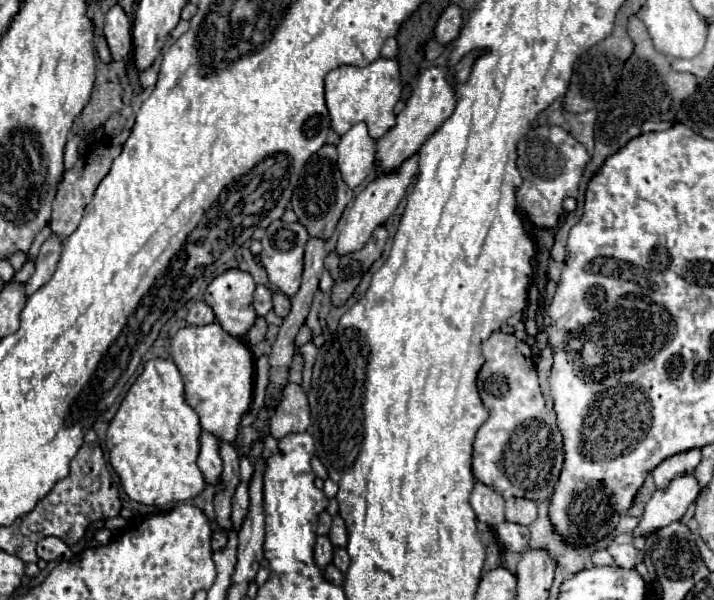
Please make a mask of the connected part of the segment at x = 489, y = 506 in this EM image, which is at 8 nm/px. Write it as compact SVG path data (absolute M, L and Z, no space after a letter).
M476 483L470 495L470 505L478 517L478 521L496 527L500 521L504 521L504 499L500 493L496 493L492 487L484 483Z

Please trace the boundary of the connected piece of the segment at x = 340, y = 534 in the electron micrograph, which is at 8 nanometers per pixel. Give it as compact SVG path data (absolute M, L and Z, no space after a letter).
M340 515L334 517L332 521L332 529L330 529L330 541L334 547L346 547L346 541L348 541L348 533L346 533L346 525L344 525L344 519Z

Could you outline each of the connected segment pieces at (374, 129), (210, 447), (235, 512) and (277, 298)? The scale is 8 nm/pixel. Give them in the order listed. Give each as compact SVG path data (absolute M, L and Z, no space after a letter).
M380 57L366 67L340 65L326 75L326 105L332 117L332 129L344 135L354 123L364 121L370 129L372 139L380 139L394 123L394 105L400 99L400 71L398 61L390 57Z
M202 431L200 433L200 453L198 453L198 467L206 479L206 483L216 485L222 473L222 459L220 459L220 441L212 435Z
M240 481L238 487L236 487L236 493L232 497L232 527L234 529L240 529L244 517L248 513L248 505L250 505L248 483L246 481Z
M274 293L274 313L278 317L286 317L290 313L290 297L284 293Z

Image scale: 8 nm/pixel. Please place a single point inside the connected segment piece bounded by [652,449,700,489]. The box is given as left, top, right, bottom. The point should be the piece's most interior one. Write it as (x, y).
(683, 463)

